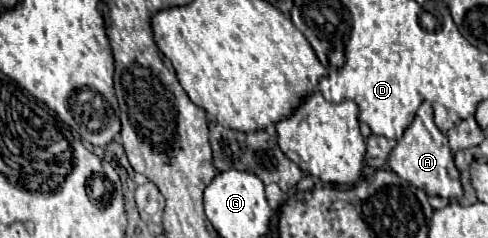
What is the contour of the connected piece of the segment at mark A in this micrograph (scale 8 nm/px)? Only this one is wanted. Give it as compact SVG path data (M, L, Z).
M424 101L412 121L412 125L404 131L404 137L398 141L398 145L392 149L388 165L392 171L408 181L410 185L426 191L426 195L438 195L446 201L460 199L464 195L462 183L460 183L460 171L454 165L454 155L448 145L448 137L434 125L434 111L428 101Z

